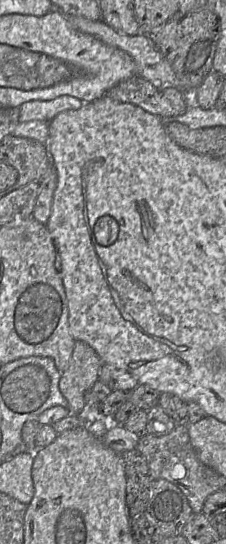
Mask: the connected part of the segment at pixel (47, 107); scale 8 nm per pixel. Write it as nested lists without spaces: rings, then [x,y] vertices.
[[[61,95],[51,100],[27,101],[19,107],[19,121],[42,120],[49,122],[60,112],[78,109],[83,103],[81,99],[71,95]]]

